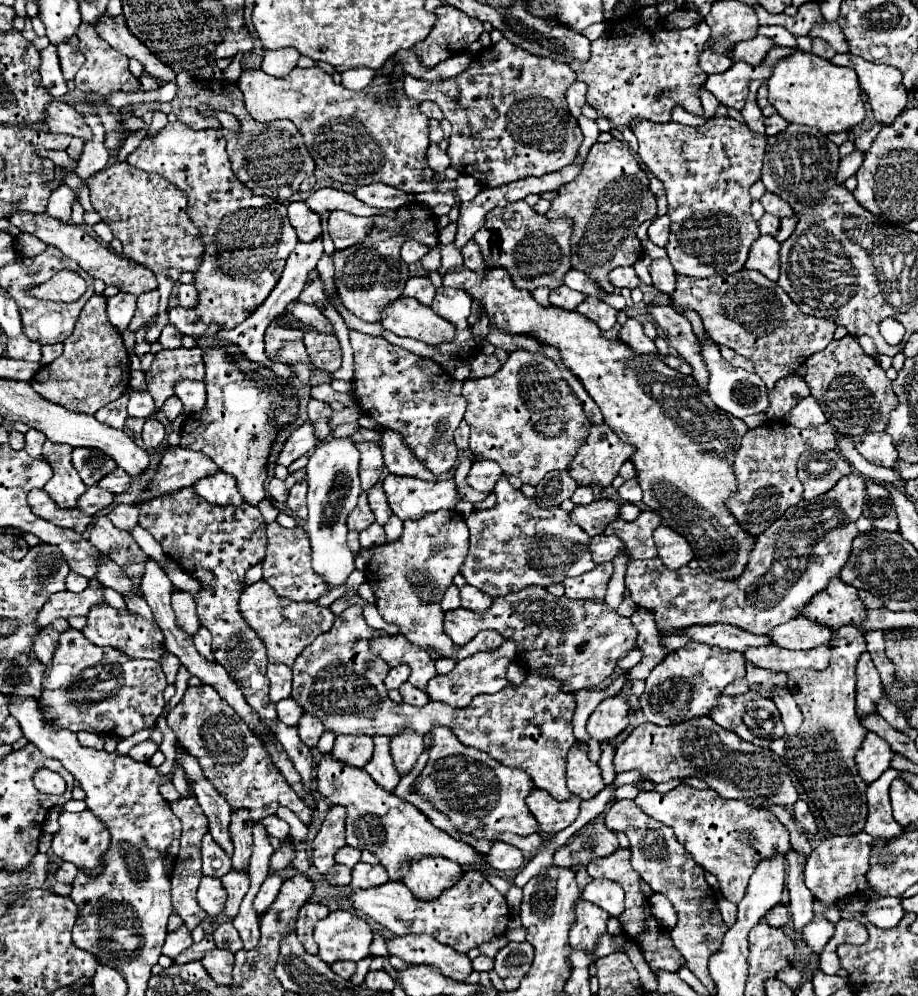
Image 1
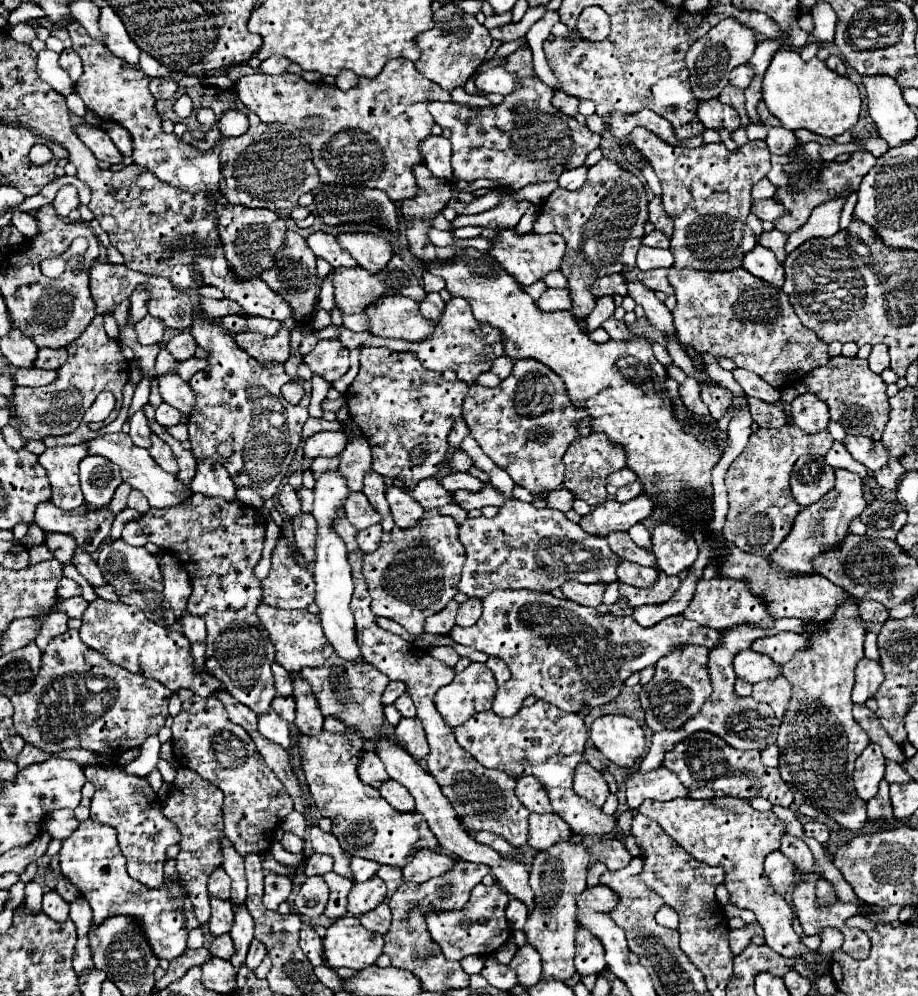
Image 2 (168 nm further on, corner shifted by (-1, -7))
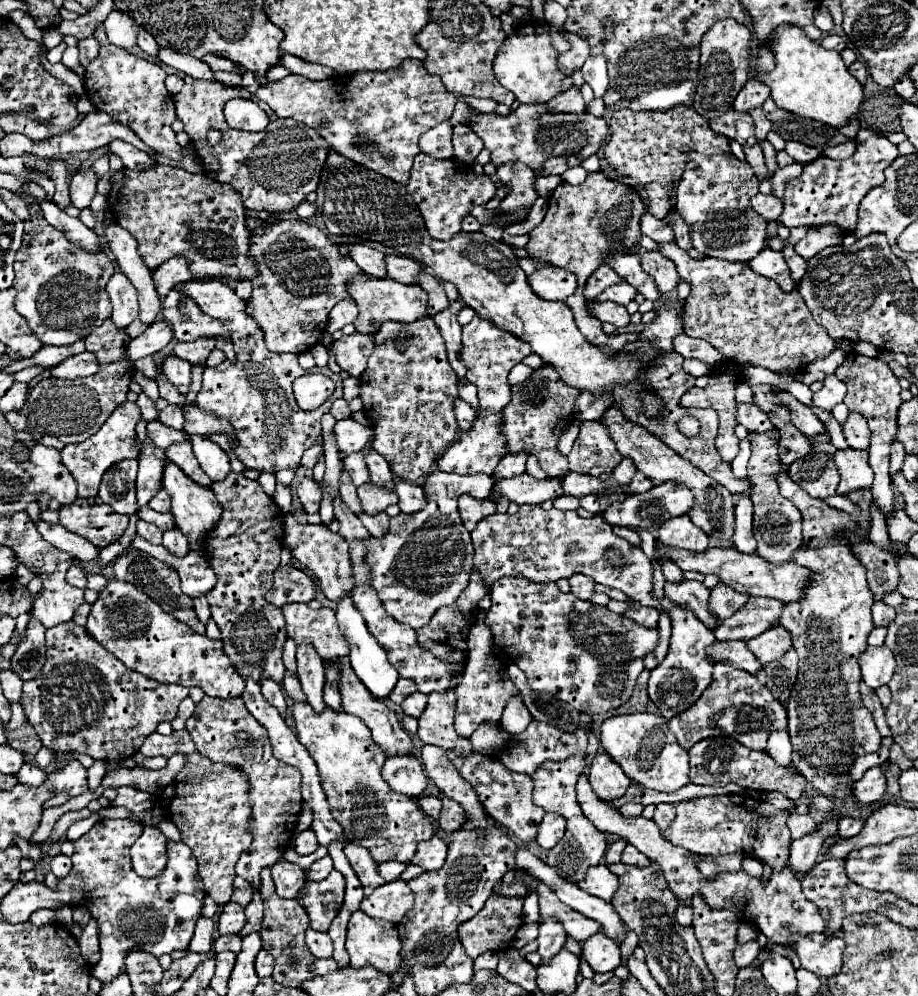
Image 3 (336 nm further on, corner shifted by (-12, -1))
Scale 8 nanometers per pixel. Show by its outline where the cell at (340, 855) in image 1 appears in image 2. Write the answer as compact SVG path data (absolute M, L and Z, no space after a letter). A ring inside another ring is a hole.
M360 857L352 859L352 873L354 873L356 881L368 881L370 877L376 875L378 869L380 869L378 863L372 863L372 861L366 861L366 859L360 859Z

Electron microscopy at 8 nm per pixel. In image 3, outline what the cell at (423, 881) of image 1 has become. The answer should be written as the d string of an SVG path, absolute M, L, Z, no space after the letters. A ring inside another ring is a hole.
M433 837L417 845L417 853L411 859L411 863L419 865L423 871L437 871L439 867L443 867L445 857L447 857L447 843L441 837Z

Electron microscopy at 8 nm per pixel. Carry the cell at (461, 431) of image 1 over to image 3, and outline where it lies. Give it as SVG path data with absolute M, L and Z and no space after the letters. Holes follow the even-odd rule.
M457 399L457 403L455 403L455 417L457 417L459 429L467 431L467 429L471 429L471 425L475 421L475 411L465 401Z

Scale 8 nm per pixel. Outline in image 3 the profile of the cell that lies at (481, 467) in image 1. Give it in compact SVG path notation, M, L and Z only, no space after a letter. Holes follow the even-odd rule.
M433 471L423 489L427 497L427 507L413 513L413 515L397 515L391 517L391 527L383 539L369 539L367 541L367 563L371 567L371 587L379 593L379 599L385 605L385 611L397 619L399 623L411 625L413 629L425 627L433 613L457 601L457 597L467 587L471 569L473 569L473 543L467 529L463 529L459 511L457 511L457 497L469 493L473 497L487 497L493 485L493 477L483 473L475 475L451 475L443 471Z

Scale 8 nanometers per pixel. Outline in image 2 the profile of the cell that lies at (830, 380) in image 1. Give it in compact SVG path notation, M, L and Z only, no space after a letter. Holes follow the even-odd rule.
M832 357L828 365L812 369L808 375L804 375L804 385L808 387L810 393L818 395L822 401L828 403L832 421L842 423L842 427L852 433L852 435L864 435L874 441L882 437L882 431L888 423L888 395L886 395L886 383L882 381L880 375L872 373L868 369L866 359L858 357Z

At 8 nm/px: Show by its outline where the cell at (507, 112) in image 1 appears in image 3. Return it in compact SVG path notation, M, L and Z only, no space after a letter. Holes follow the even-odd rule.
M519 105L507 117L473 113L467 125L483 139L495 167L521 161L539 177L563 175L567 169L581 165L589 155L597 153L609 133L603 117L591 113L547 113L547 105Z

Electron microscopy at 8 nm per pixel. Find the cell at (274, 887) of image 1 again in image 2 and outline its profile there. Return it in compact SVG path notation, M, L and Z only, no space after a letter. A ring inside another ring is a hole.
M268 873L264 879L264 905L268 909L278 909L278 905L288 899L290 891L292 891L290 877Z

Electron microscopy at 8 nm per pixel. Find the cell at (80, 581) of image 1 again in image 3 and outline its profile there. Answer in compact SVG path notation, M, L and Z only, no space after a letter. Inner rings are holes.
M71 567L67 571L67 583L79 589L87 589L87 575L79 567Z

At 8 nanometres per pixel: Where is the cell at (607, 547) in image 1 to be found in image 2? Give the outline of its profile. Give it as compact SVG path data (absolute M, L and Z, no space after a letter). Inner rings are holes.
M620 561L618 567L618 581L620 583L628 583L632 587L640 587L640 589L650 589L658 579L658 569L656 567L642 567L636 563L628 563L628 561Z

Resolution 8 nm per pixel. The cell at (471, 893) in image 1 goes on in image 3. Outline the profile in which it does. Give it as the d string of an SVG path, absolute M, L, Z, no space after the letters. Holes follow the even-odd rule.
M495 891L491 893L491 897L487 899L487 903L483 905L483 909L471 917L469 921L461 923L457 933L459 933L459 941L465 949L465 953L475 959L477 955L485 953L485 951L503 951L511 945L517 929L521 927L521 909L523 909L523 897L505 897L505 895L497 895Z

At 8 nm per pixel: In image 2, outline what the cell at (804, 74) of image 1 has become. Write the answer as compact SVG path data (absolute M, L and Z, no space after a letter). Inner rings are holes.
M780 49L774 53L764 75L762 97L768 111L778 117L786 129L808 129L822 137L836 137L852 129L858 121L862 105L860 91L848 77L836 75L816 57L802 61L800 53L794 49Z

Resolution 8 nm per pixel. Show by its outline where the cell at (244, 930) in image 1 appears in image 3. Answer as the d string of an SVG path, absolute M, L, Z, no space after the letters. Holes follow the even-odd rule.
M261 949L259 955L257 955L257 961L255 961L255 969L257 969L257 975L261 979L263 977L271 977L271 971L273 971L273 957L271 957L271 953Z

